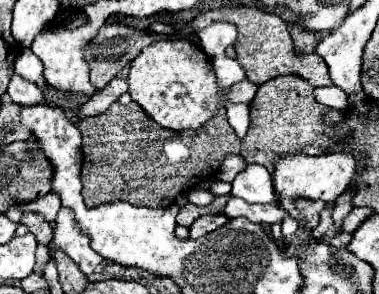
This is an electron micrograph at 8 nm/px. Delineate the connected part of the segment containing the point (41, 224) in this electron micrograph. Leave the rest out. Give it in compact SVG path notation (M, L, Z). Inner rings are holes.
M22 213L20 217L20 223L28 227L28 231L32 231L36 235L36 241L40 245L52 245L52 237L54 237L54 231L50 227L50 223L40 215L40 213Z

